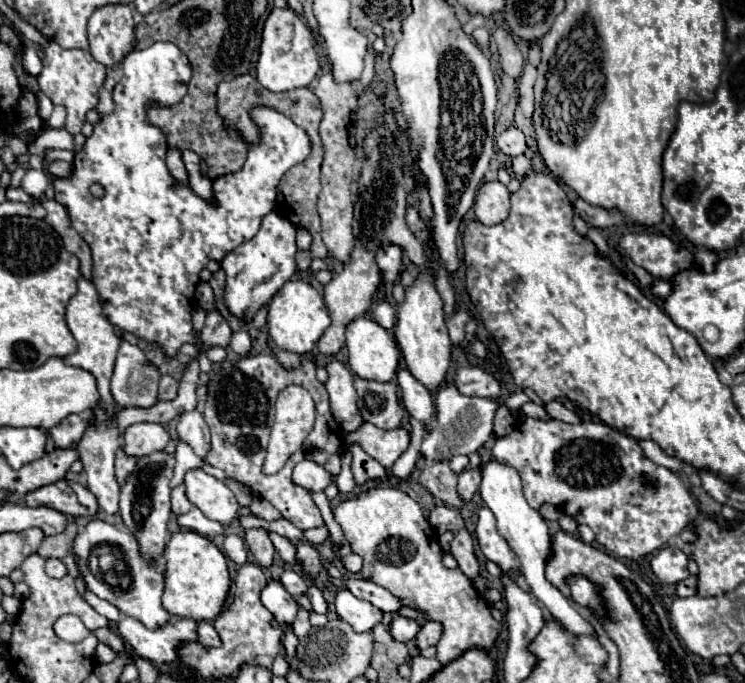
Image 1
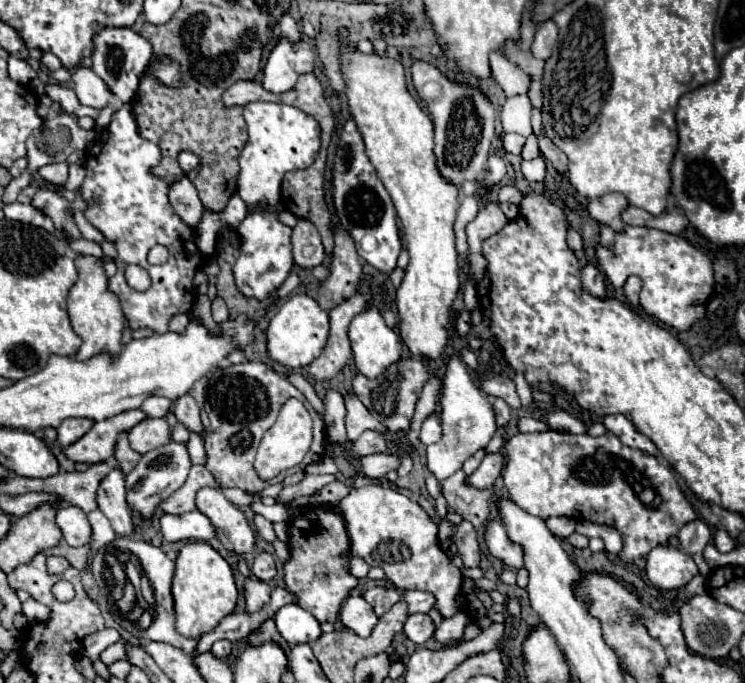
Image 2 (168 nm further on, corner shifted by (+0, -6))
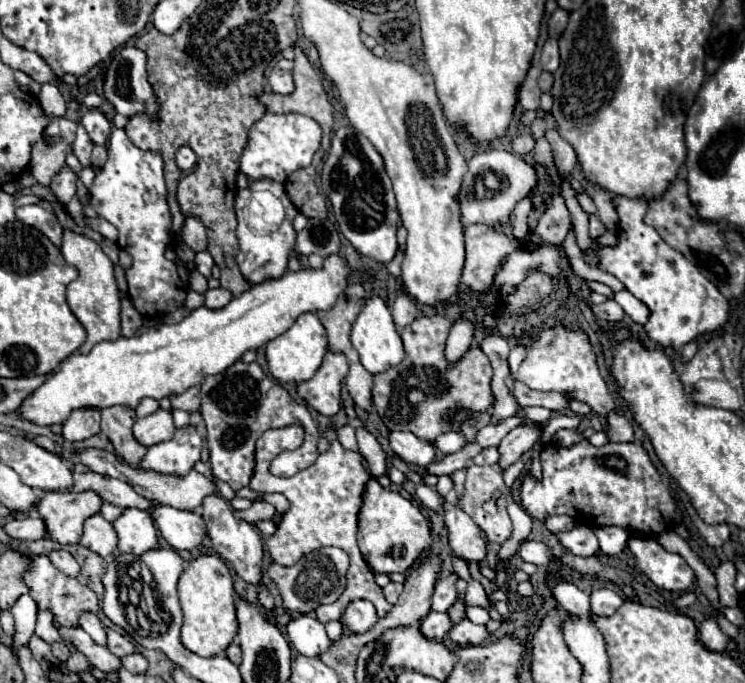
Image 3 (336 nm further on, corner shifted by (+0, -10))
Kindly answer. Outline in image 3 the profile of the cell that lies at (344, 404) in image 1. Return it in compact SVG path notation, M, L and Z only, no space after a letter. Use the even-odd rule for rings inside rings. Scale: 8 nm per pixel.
M391 432L389 442L393 452L407 464L427 466L435 460L435 446L419 440L411 432Z

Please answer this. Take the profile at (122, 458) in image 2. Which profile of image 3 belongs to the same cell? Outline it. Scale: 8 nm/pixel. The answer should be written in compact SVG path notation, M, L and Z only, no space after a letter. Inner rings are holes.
M111 406L101 412L101 430L115 446L115 454L129 462L131 466L139 466L147 448L139 444L131 432L137 416L135 410L127 410L127 406Z

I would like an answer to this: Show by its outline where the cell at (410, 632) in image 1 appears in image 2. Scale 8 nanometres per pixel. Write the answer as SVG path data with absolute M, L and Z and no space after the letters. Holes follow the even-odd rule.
M413 614L413 616L407 618L407 622L403 626L403 632L411 642L421 646L433 636L435 626L433 626L433 622L431 622L431 618L427 614Z

